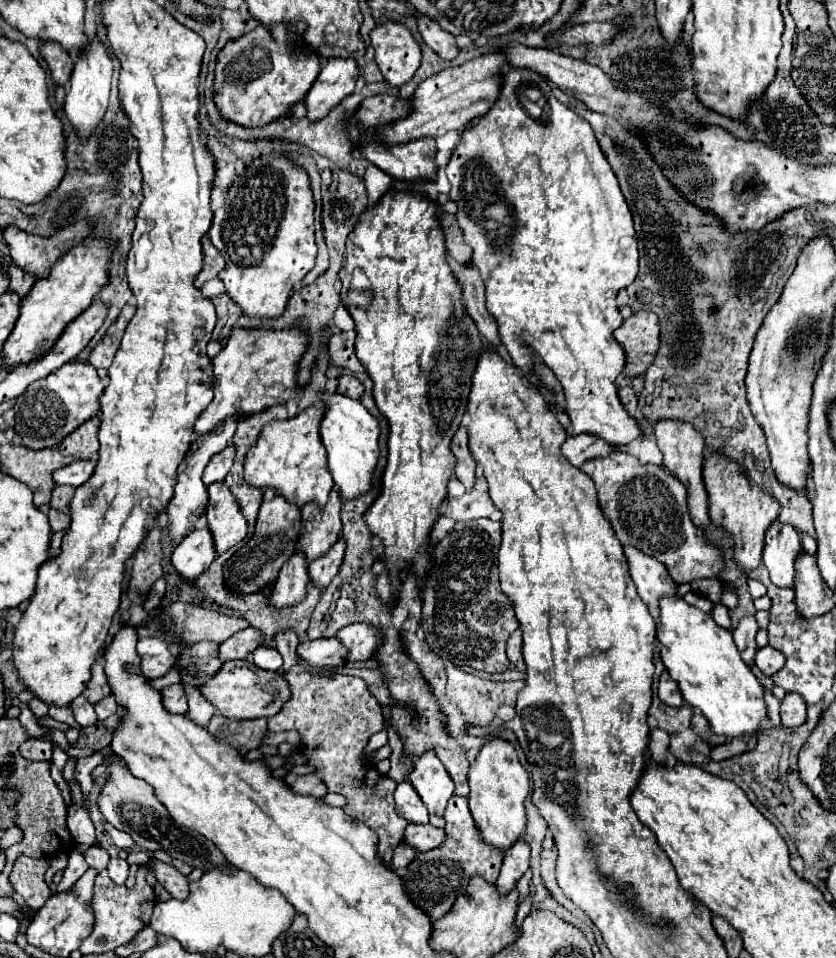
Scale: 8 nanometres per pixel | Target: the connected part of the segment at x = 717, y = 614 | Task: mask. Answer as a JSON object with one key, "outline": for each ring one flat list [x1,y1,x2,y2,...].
{"outline":[[718,604,718,608,714,608,714,612,712,612,712,618,714,618,714,622,716,622,718,626,730,630,730,616,728,616,728,608,726,608,726,606]]}

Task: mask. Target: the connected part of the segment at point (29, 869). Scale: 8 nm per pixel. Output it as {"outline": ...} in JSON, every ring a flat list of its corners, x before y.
{"outline":[[18,856,18,860,14,862,14,868,10,872,10,882,14,886,14,890,24,898,24,902,38,910,46,898,52,894,50,888,44,882,44,874,50,866,48,858,28,858,28,856]]}

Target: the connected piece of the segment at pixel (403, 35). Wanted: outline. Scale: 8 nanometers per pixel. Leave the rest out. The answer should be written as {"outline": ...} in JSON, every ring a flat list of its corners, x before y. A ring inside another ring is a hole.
{"outline":[[388,22,370,32,372,48,376,50,376,64,382,76,392,86,402,86,412,80,420,66,420,46,404,24]]}

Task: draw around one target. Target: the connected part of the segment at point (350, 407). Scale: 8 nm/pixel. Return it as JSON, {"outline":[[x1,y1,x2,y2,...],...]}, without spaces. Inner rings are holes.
{"outline":[[318,392,322,398,326,412,320,422,320,438,326,446,328,452,328,468,334,476,334,482,338,484,342,496,346,498,356,498,364,494,370,488,372,482,372,472,378,462,378,436,380,436,380,426,378,420,362,406,360,400,352,400,344,394,326,394]]}

